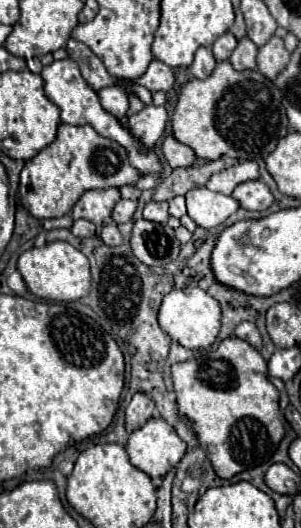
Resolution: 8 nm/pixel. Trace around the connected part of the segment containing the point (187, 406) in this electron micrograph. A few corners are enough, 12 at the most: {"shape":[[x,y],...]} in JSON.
{"shape":[[244,339],[172,365],[214,471],[266,463],[279,391]]}

